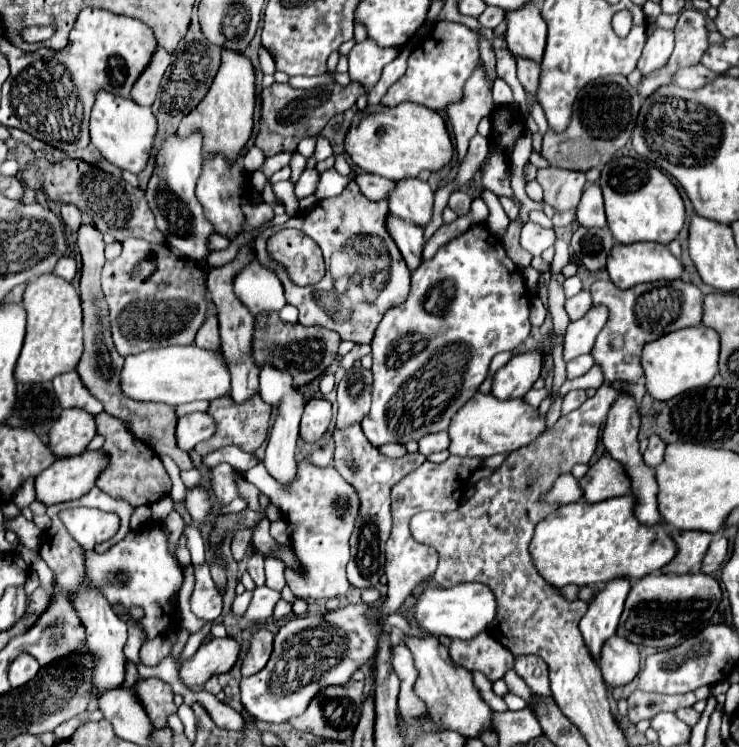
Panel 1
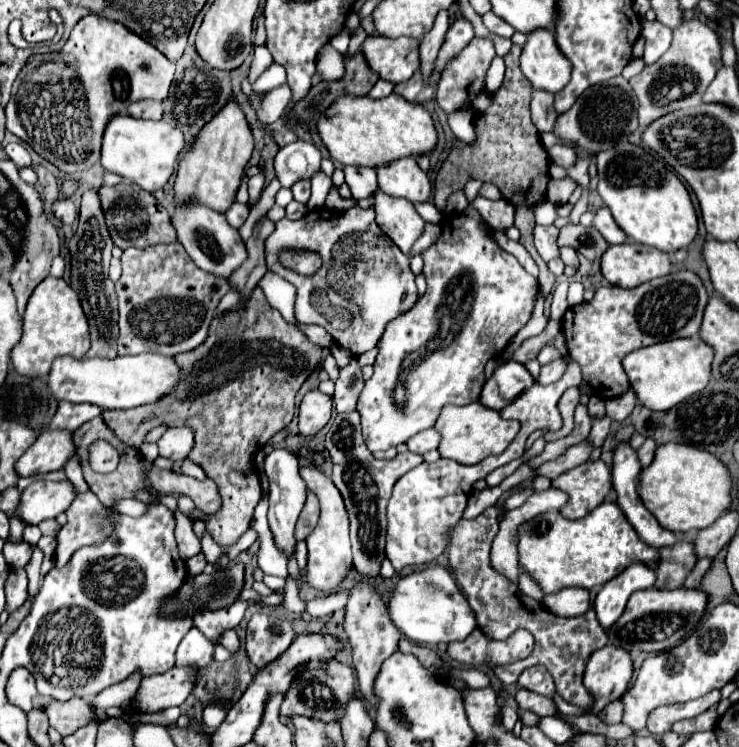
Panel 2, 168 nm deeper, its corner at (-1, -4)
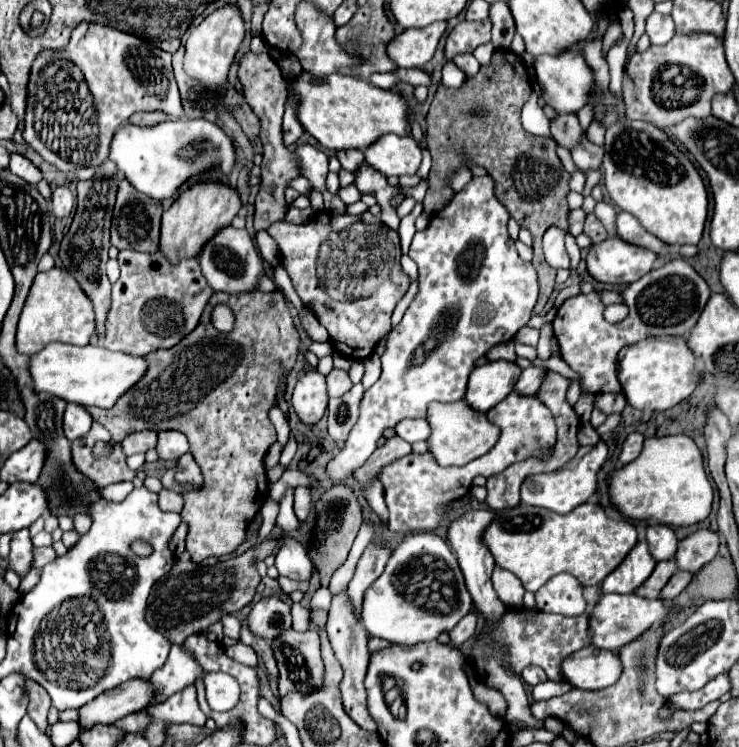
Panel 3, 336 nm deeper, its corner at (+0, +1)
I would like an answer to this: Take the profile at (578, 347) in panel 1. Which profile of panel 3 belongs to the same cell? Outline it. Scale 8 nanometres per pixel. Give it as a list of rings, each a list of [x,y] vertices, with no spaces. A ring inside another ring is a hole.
[[[527,367],[527,369],[523,369],[519,381],[515,383],[515,391],[519,391],[519,393],[539,391],[539,387],[541,387],[543,379],[547,377],[547,373],[549,373],[549,369],[545,369],[545,367]]]

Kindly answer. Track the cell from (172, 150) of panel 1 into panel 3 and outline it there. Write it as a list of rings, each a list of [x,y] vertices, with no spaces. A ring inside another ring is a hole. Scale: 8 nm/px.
[[[231,225],[219,229],[215,237],[203,245],[203,249],[199,251],[199,263],[201,263],[201,271],[205,279],[215,291],[225,291],[225,293],[235,293],[235,295],[253,291],[255,283],[265,273],[263,259],[259,251],[255,249],[249,233],[245,229],[235,229]]]

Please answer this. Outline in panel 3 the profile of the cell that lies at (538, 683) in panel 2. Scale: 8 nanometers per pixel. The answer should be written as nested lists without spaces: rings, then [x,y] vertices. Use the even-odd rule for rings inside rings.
[[[537,665],[525,667],[525,669],[523,669],[523,673],[521,673],[521,677],[523,677],[523,681],[525,681],[527,685],[537,685],[537,683],[547,681],[547,675],[545,675],[545,673],[543,673],[543,669],[539,669]]]

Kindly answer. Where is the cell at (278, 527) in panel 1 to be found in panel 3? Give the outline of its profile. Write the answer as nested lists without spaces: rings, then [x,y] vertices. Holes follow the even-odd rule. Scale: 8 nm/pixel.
[[[299,487],[294,490],[294,512],[297,515],[297,519],[303,523],[311,511],[311,491],[307,487]]]

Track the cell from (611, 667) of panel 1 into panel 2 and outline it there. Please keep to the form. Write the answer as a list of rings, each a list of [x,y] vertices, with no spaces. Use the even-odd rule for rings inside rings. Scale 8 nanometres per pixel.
[[[610,644],[596,650],[588,658],[584,670],[584,686],[594,698],[592,712],[598,712],[606,704],[618,700],[628,690],[632,672],[632,660],[626,650]]]

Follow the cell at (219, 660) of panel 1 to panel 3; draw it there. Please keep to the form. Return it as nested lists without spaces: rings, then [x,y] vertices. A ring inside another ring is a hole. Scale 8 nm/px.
[[[127,681],[127,685],[119,685],[119,689],[111,689],[83,705],[79,709],[79,723],[83,727],[93,727],[97,723],[111,725],[129,713],[147,709],[153,701],[155,687],[151,681]]]

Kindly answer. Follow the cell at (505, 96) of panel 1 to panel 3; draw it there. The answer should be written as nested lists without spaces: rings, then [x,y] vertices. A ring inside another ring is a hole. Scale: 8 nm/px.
[[[485,43],[485,45],[481,45],[479,49],[475,49],[475,55],[473,55],[473,57],[475,57],[483,67],[487,67],[487,65],[491,65],[493,51],[495,51],[495,47],[493,47],[491,43]]]

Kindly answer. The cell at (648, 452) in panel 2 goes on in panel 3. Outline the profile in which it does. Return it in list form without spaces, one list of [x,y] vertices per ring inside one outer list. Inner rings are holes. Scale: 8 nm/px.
[[[631,433],[625,443],[623,443],[623,451],[619,455],[619,461],[625,465],[625,463],[631,463],[639,457],[641,449],[643,449],[643,443],[645,443],[645,437],[641,433]]]

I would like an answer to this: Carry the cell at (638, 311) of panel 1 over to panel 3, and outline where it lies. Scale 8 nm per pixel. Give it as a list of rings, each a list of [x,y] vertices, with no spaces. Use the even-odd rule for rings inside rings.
[[[673,259],[669,263],[665,263],[659,269],[653,269],[651,273],[647,273],[643,279],[627,285],[623,291],[619,291],[619,295],[623,297],[623,303],[629,307],[629,315],[625,321],[611,325],[605,321],[603,311],[605,311],[605,303],[601,301],[601,291],[591,291],[589,295],[575,295],[571,299],[567,299],[559,309],[557,315],[553,319],[553,333],[559,341],[559,349],[561,349],[561,357],[565,359],[565,363],[577,371],[581,375],[581,385],[585,391],[589,393],[617,393],[621,389],[619,385],[619,377],[617,377],[617,353],[625,347],[625,345],[633,345],[637,341],[643,341],[647,337],[653,335],[689,335],[691,329],[695,327],[711,291],[709,285],[703,281],[703,277],[685,261],[685,259]],[[667,293],[675,293],[675,301],[669,303]]]

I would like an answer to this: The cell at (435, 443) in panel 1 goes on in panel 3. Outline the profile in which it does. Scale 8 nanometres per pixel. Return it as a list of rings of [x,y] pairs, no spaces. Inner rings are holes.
[[[415,419],[415,421],[401,421],[395,427],[397,435],[409,443],[417,443],[417,441],[427,441],[431,435],[429,423],[425,419]]]

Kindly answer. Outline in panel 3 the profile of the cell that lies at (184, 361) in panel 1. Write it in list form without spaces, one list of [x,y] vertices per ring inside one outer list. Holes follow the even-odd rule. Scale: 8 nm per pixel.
[[[51,343],[43,351],[31,357],[31,377],[35,383],[35,391],[47,391],[65,401],[95,405],[95,407],[111,407],[115,401],[127,393],[127,389],[135,387],[143,375],[147,373],[145,357],[127,355],[121,351],[109,351],[101,345],[65,345]]]

